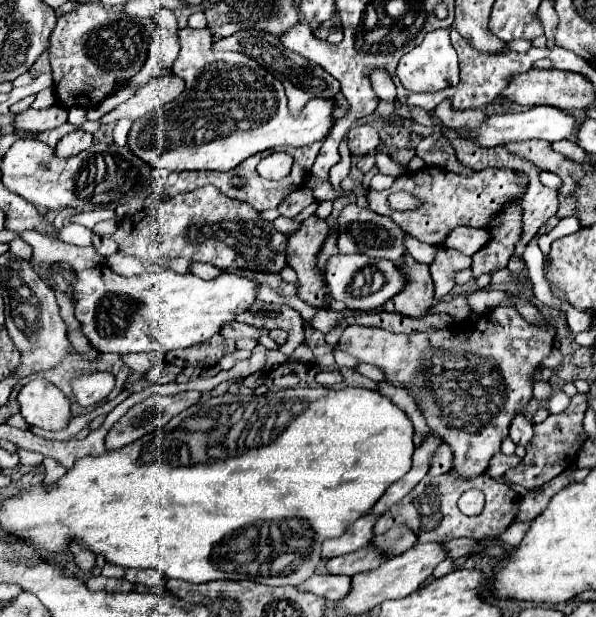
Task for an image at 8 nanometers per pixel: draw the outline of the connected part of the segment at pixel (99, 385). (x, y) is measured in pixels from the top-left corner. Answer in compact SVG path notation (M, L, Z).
M101 373L79 375L71 383L73 393L75 393L75 401L81 407L97 405L101 399L105 399L109 395L113 385L115 385L115 379L111 375L101 375Z

